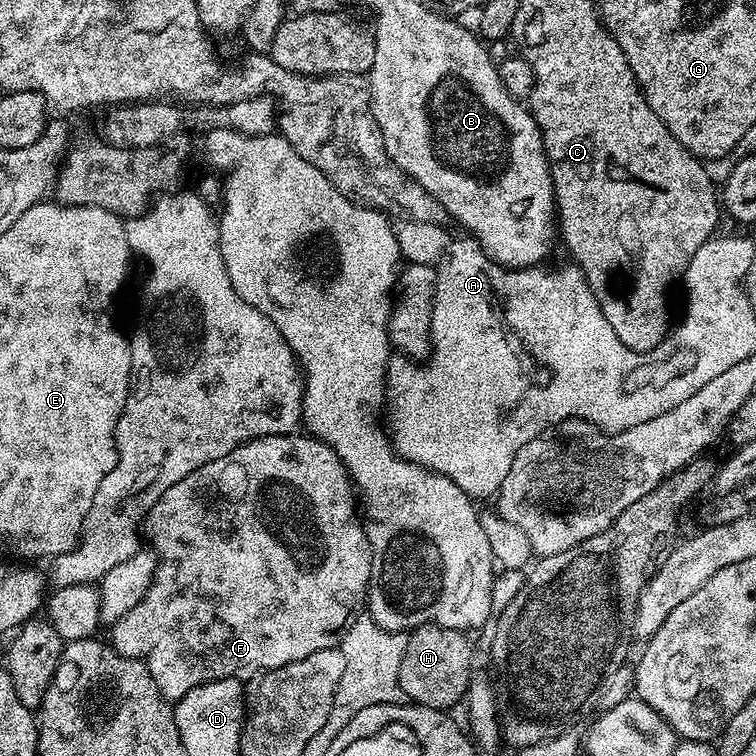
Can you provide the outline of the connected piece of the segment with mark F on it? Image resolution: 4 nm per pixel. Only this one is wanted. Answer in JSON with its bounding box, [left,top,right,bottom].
[110,434,372,701]

